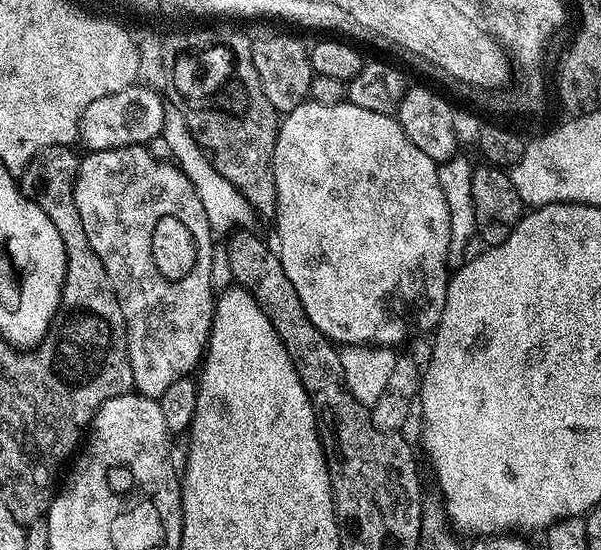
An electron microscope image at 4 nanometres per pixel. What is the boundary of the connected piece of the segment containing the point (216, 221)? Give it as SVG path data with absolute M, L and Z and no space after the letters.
M165 106L162 143L168 146L169 153L167 152L167 154L175 160L184 176L192 182L198 195L198 201L202 203L206 221L212 226L213 232L220 233L224 223L252 225L248 223L257 222L258 216L246 201L246 197L242 197L240 190L234 185L230 185L230 181L226 181L226 177L222 177L222 173L214 170L212 160L208 158L205 148L198 142L197 136L188 132L188 123L184 120L183 113L179 111L181 108L176 107Z

